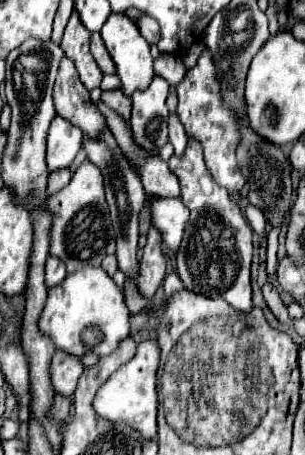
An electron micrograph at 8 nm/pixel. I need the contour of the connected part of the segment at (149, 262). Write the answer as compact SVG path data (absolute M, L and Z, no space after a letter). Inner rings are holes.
M150 227L148 233L148 243L142 249L142 259L140 259L140 269L138 269L138 289L146 299L152 299L158 287L162 285L166 275L166 259L160 251L160 233Z

